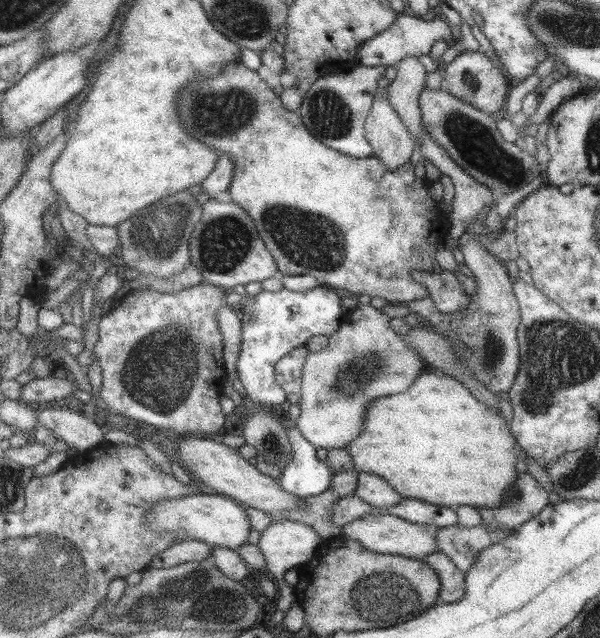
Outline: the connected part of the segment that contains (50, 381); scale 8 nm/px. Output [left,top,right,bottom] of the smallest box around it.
[19,377,77,402]

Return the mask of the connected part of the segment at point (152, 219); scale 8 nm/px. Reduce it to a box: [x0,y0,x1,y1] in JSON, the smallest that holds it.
[115,190,201,279]

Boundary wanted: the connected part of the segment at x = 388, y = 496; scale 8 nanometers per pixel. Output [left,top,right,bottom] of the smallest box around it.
[353,472,402,509]

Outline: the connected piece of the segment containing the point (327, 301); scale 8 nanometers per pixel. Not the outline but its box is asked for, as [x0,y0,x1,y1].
[237,285,345,409]

